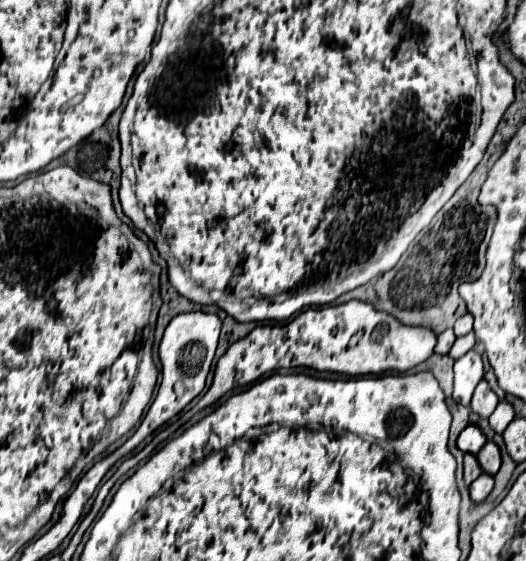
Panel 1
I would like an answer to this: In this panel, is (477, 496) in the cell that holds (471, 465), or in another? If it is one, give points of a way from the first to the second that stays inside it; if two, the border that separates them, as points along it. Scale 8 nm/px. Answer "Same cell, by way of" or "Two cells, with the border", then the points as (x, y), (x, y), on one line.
Two cells, with the border (468, 485), (472, 484), (472, 482), (474, 482), (474, 480), (476, 480), (476, 478), (478, 478), (480, 474), (483, 474), (483, 472)

